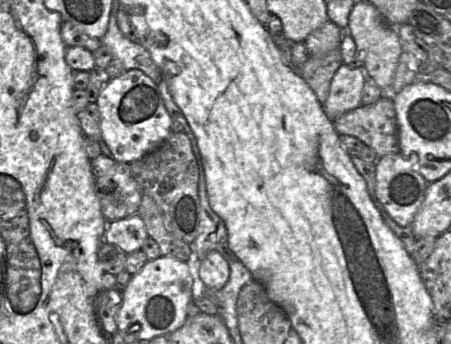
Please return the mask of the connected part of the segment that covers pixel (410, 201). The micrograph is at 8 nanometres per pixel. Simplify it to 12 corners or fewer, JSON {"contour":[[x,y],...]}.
{"contour":[[401,153],[376,163],[375,194],[409,227],[428,182]]}

